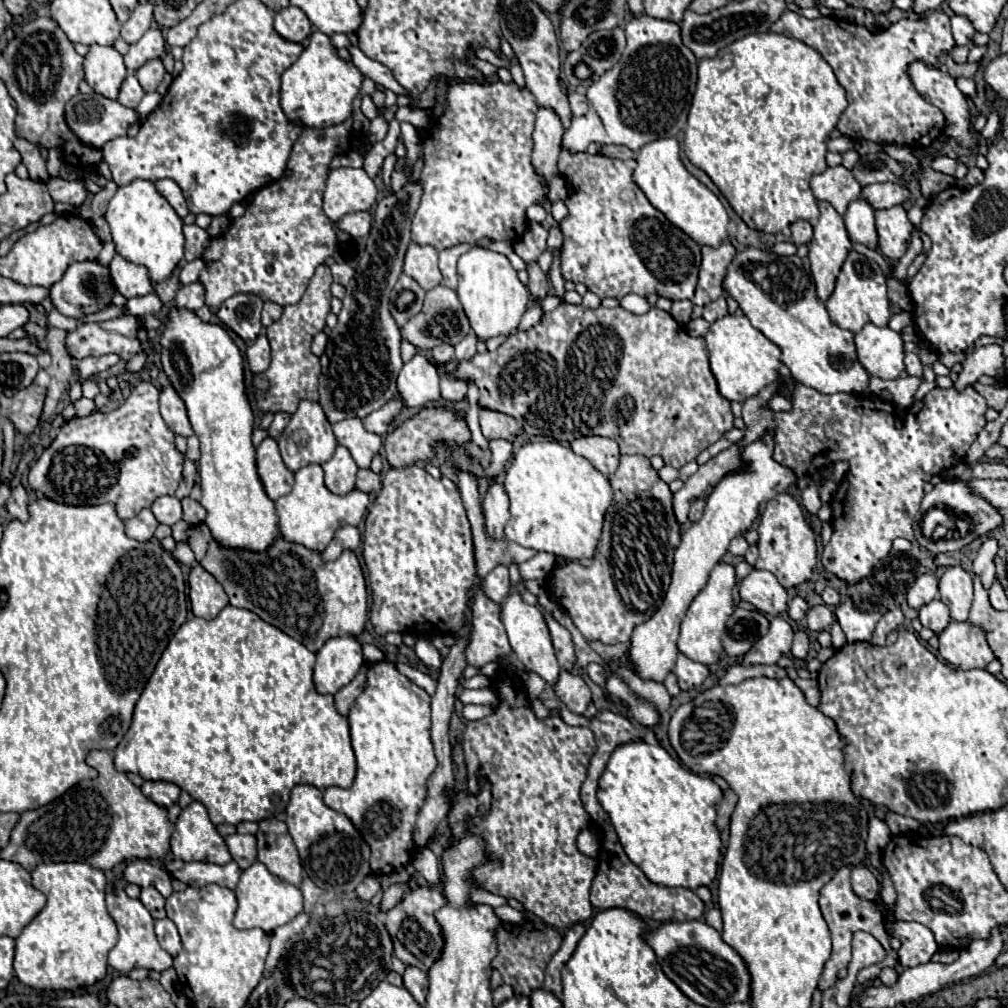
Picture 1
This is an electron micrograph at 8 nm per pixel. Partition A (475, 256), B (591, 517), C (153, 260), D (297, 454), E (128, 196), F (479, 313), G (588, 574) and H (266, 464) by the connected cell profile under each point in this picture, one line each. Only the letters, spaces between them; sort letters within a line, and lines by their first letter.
A F
B
C E
D
G
H

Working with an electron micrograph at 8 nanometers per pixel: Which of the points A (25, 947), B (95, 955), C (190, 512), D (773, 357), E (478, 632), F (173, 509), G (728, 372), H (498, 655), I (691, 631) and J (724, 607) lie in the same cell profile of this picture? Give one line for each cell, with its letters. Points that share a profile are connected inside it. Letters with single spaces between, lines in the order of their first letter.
A B
C
D G
E H
F
I J

